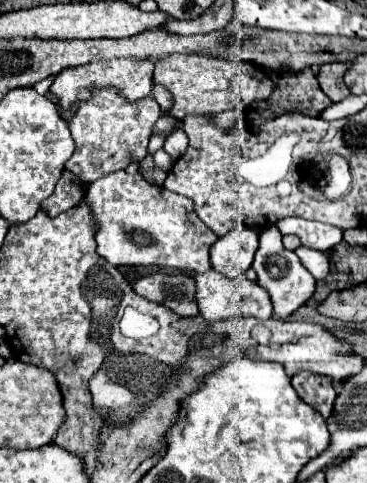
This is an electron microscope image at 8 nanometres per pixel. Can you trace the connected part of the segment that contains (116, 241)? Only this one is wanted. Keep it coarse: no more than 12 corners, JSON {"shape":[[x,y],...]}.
{"shape":[[141,174],[91,182],[97,254],[113,266],[211,270],[217,236]]}

